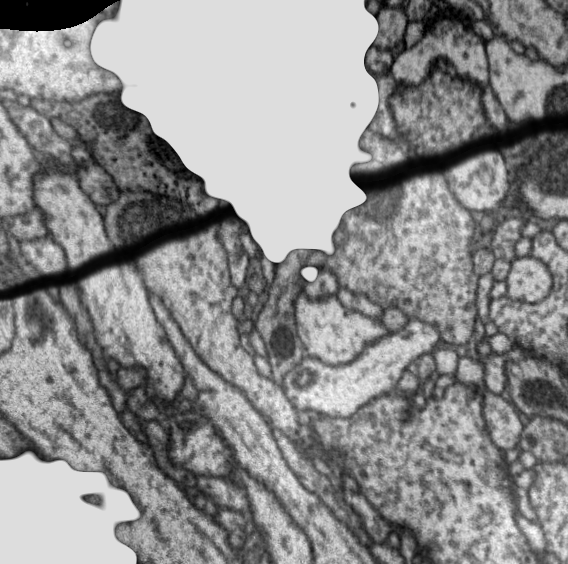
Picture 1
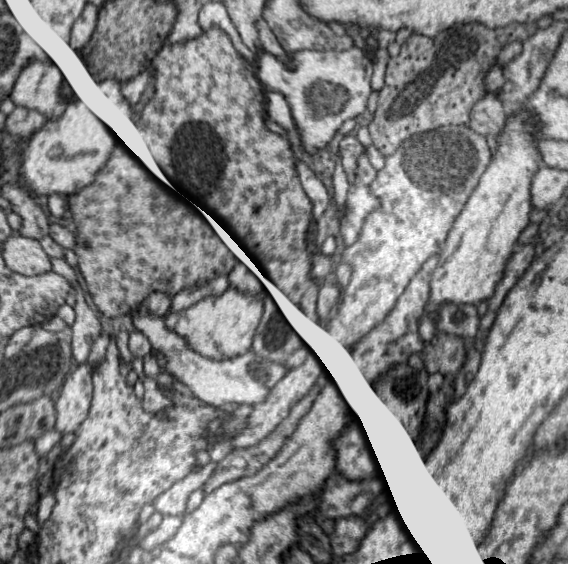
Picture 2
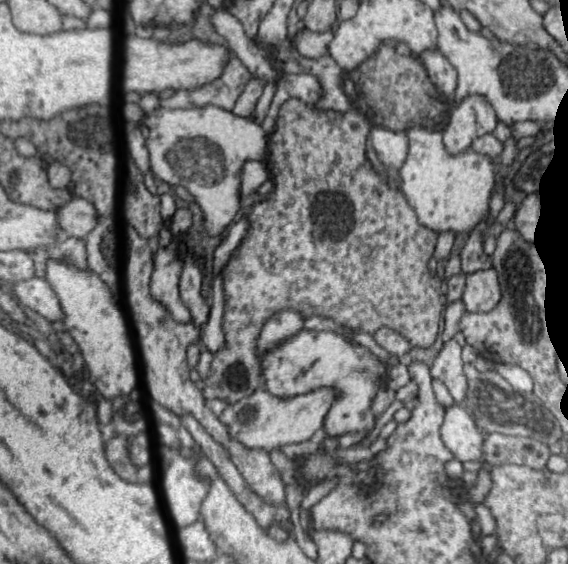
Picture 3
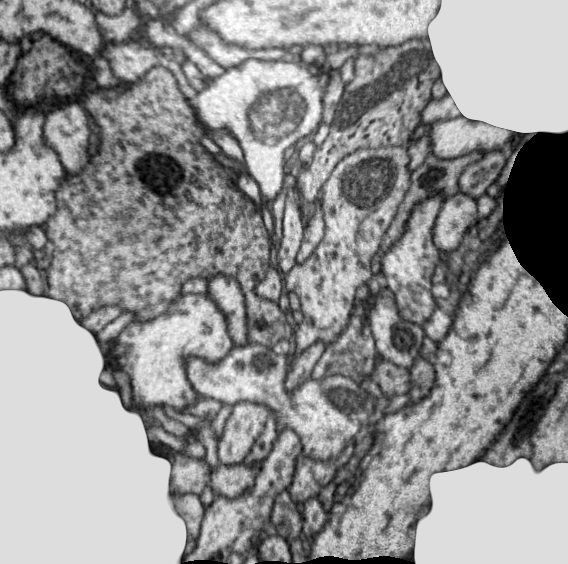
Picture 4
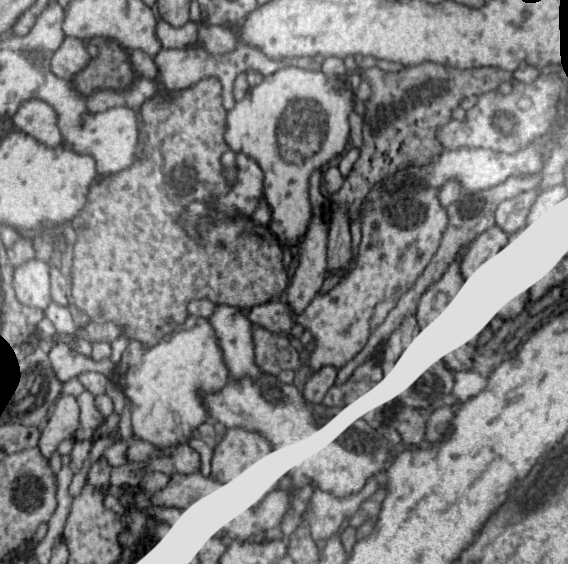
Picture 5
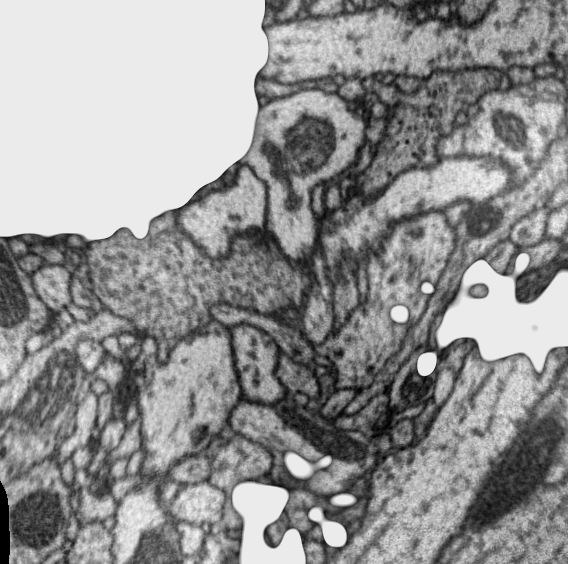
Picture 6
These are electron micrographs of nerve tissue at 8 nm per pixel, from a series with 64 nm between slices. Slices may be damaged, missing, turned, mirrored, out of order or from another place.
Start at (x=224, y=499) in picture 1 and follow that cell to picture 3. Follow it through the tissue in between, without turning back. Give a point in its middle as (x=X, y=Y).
(x=191, y=542)

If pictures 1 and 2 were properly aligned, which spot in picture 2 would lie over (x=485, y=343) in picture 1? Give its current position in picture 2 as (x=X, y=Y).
(x=83, y=315)

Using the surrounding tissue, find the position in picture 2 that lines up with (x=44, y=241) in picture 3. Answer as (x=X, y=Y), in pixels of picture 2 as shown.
(x=521, y=135)

